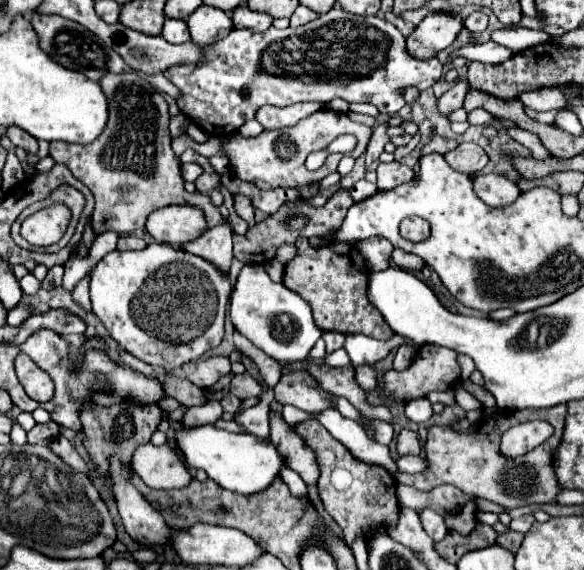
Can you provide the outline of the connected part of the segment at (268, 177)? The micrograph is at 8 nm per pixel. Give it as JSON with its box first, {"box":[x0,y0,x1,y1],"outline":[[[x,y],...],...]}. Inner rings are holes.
{"box":[224,108,372,190],"outline":[[[322,108],[314,114],[310,114],[308,118],[300,120],[296,126],[290,128],[280,128],[280,130],[264,130],[260,136],[256,138],[240,138],[240,136],[230,136],[224,144],[224,150],[230,158],[232,164],[232,172],[246,182],[252,182],[254,186],[258,186],[260,190],[272,190],[278,186],[290,186],[290,188],[300,188],[300,186],[308,186],[314,182],[320,182],[322,178],[326,178],[328,174],[336,172],[338,162],[342,158],[342,154],[328,154],[326,162],[322,164],[322,168],[318,168],[316,172],[310,172],[304,162],[306,156],[310,152],[318,152],[328,148],[328,144],[340,136],[340,134],[354,134],[358,138],[356,148],[350,152],[352,158],[360,158],[366,148],[368,142],[372,138],[372,130],[368,126],[356,124],[352,122],[346,114]]]}

